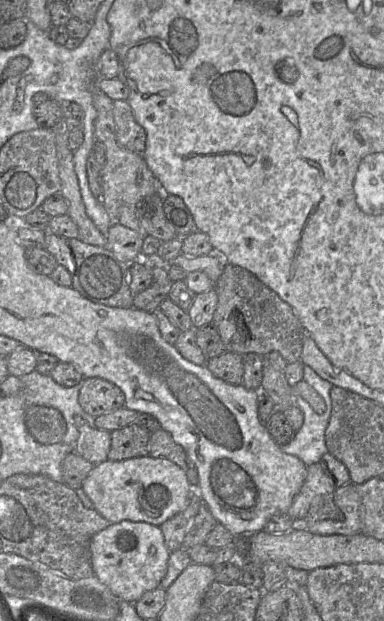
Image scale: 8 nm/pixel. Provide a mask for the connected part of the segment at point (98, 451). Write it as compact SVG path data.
M88 424L79 427L74 450L94 465L106 461L111 446L111 432Z

